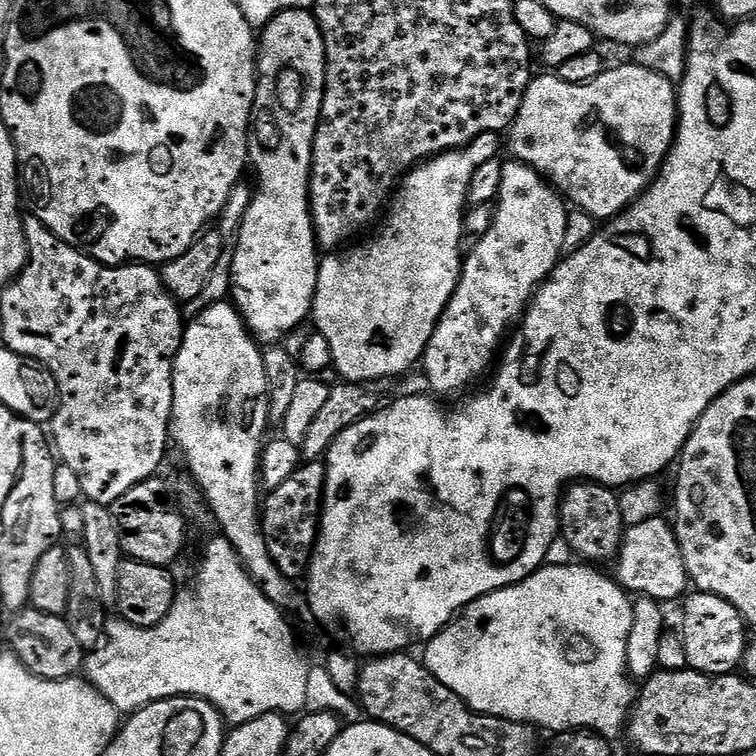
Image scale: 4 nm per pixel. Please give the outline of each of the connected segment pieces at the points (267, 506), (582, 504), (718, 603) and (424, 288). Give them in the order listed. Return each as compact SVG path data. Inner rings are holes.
M319 459L309 460L307 462L301 463L298 470L294 470L294 474L290 474L290 478L286 478L286 482L282 482L282 486L271 489L263 497L262 500L262 515L260 518L260 529L264 531L264 545L266 550L270 554L270 558L278 566L278 570L282 570L282 574L289 578L297 578L296 576L303 577L305 575L306 569L308 567L308 561L312 559L312 549L316 546L316 537L320 531L320 509L324 502L324 473L326 471L325 465L321 463Z
M573 482L565 488L564 495L560 498L559 535L574 551L581 552L585 561L615 561L620 553L620 544L624 540L625 527L620 497L607 484Z
M699 590L693 591L683 604L682 635L686 642L688 667L707 676L733 675L743 665L744 652L750 643L749 629L738 614L738 610L734 610L734 606L726 602L726 598L718 598L714 594Z
M499 132L478 134L478 138L465 148L441 152L416 165L399 181L399 191L387 205L384 225L369 240L361 239L321 259L311 319L316 320L315 331L321 332L326 342L330 342L332 368L340 371L345 381L368 384L372 380L388 380L391 376L410 371L423 361L430 338L460 281L462 253L459 242L463 236L472 175L482 162L497 155L500 144L502 148Z

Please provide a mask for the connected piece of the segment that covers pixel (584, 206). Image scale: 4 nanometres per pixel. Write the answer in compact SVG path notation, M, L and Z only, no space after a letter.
M635 62L629 64L620 64L617 68L609 67L598 78L594 78L585 84L571 84L570 82L562 82L559 75L544 74L548 76L537 75L528 83L526 94L522 98L522 106L518 110L516 120L512 124L510 131L506 136L506 144L512 147L512 152L517 161L521 164L529 164L534 171L539 172L569 205L575 206L579 211L590 214L597 222L607 222L613 220L614 217L620 215L628 205L633 204L645 188L651 184L656 177L661 166L664 165L664 159L668 156L669 149L672 148L672 139L676 136L676 121L678 113L676 110L676 101L678 99L678 88L660 73L654 70L643 68Z

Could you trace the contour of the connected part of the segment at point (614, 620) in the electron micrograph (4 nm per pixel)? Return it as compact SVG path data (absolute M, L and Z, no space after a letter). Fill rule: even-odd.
M584 562L579 563L549 563L547 566L541 566L537 572L531 572L522 582L486 594L482 598L475 600L474 603L466 605L459 612L456 619L451 620L433 640L427 641L423 645L423 664L434 678L438 678L439 682L442 682L444 686L448 686L454 694L460 697L462 702L468 704L473 711L482 715L497 716L518 723L530 724L540 730L549 728L552 734L585 729L600 733L611 742L616 742L619 736L621 739L625 735L628 718L638 695L637 685L632 677L628 675L628 667L626 666L626 638L630 638L633 601L630 599L629 593L625 592L611 575L603 576L596 569L599 567L589 566Z

